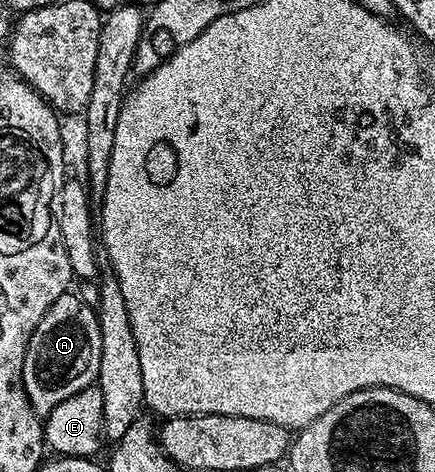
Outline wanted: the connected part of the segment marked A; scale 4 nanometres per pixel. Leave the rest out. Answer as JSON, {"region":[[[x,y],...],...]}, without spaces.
{"region":[[[68,293],[57,297],[57,301],[53,301],[49,313],[45,313],[45,317],[41,317],[41,325],[37,325],[37,329],[25,349],[23,384],[32,409],[41,417],[47,416],[53,409],[57,409],[57,405],[61,405],[61,401],[65,401],[65,397],[73,397],[73,393],[92,386],[98,380],[100,365],[101,329],[97,311],[90,308],[89,305],[85,305],[85,302],[79,299],[78,294]]]}

